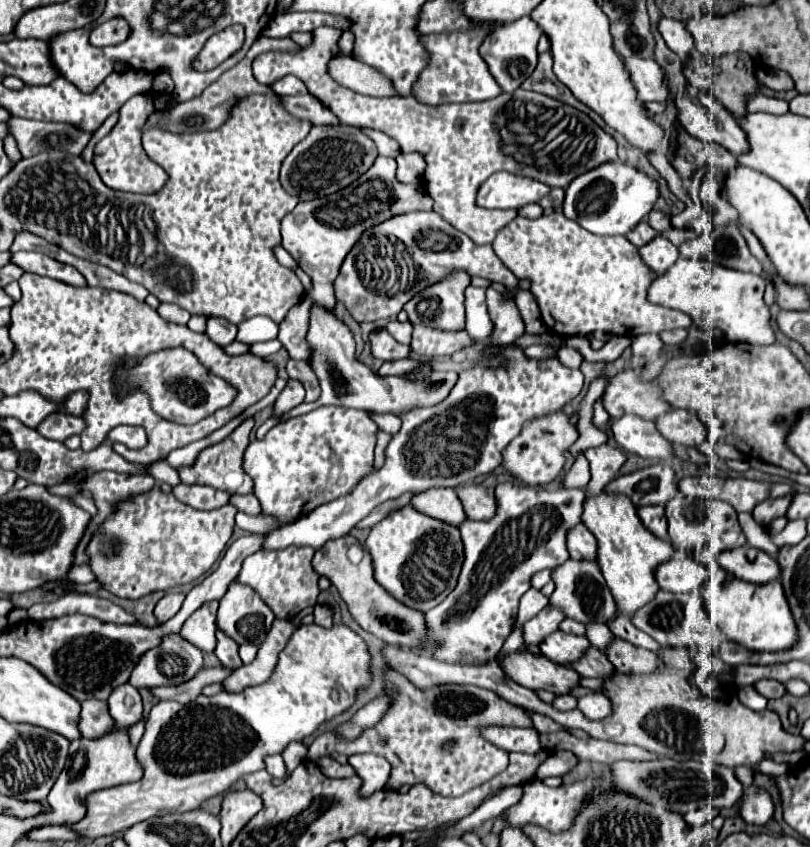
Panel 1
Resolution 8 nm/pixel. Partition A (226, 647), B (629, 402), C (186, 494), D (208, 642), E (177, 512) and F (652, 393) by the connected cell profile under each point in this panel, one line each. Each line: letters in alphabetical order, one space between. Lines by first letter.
A
B F
C
D
E

